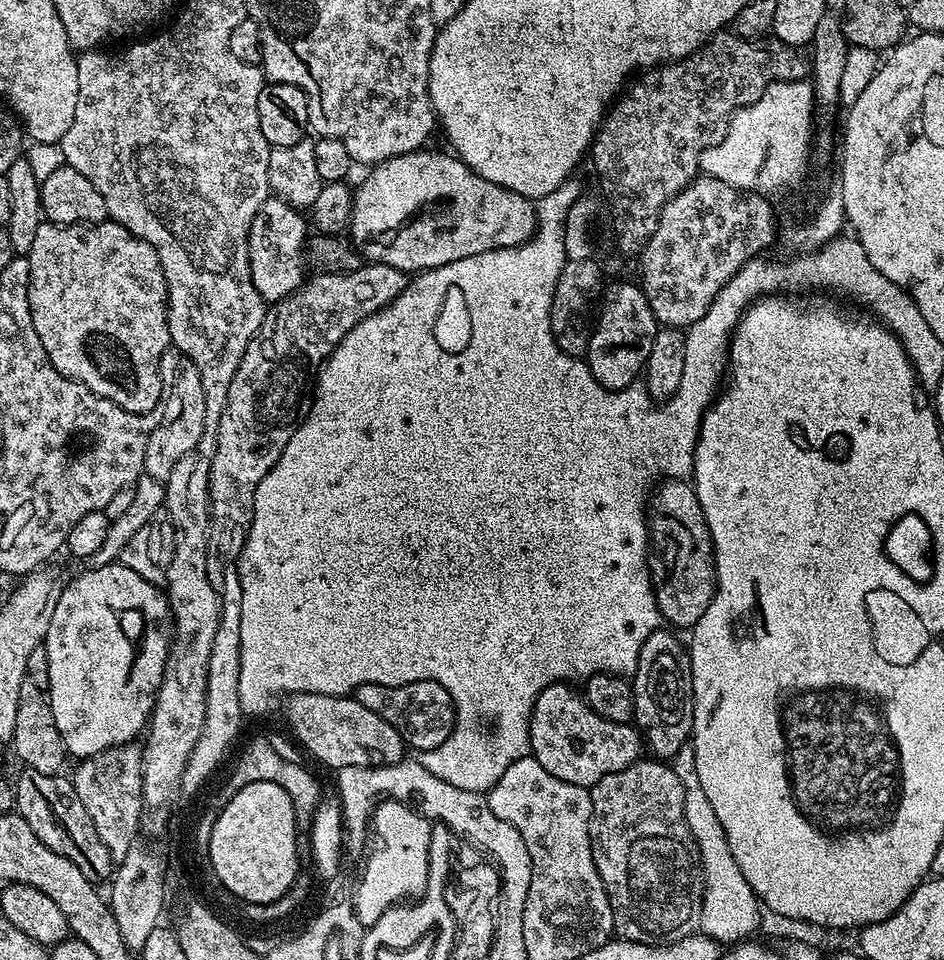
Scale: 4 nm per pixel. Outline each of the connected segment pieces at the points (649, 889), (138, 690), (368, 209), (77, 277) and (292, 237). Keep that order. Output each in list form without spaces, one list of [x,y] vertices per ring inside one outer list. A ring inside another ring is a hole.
[[[648,758],[648,761],[639,760],[629,766],[626,770],[615,771],[605,778],[599,779],[593,784],[590,791],[592,794],[590,834],[592,835],[592,853],[598,874],[604,883],[604,889],[608,891],[610,906],[612,907],[612,926],[615,935],[622,940],[630,942],[642,942],[643,944],[669,944],[678,942],[682,938],[693,935],[700,927],[700,915],[704,905],[704,871],[698,854],[698,846],[686,826],[684,817],[685,788],[681,779],[678,778],[676,770],[663,761]]]
[[[117,562],[101,568],[88,568],[81,576],[74,577],[69,584],[65,583],[61,587],[60,597],[54,606],[54,618],[50,618],[50,630],[46,634],[43,646],[46,650],[46,658],[50,658],[50,682],[46,689],[46,695],[52,707],[54,722],[58,726],[58,734],[62,734],[64,751],[69,757],[97,756],[111,748],[119,748],[122,744],[133,743],[137,739],[136,735],[139,732],[141,735],[145,731],[152,714],[152,708],[156,705],[157,685],[153,683],[152,668],[163,670],[166,666],[168,647],[172,644],[172,634],[172,611],[168,605],[167,595],[157,585],[146,582],[146,578],[134,574],[134,570],[130,570],[125,564]]]
[[[417,150],[406,152],[401,156],[395,156],[389,160],[375,165],[372,172],[360,185],[355,185],[352,198],[352,223],[350,225],[350,241],[353,247],[362,253],[365,261],[373,264],[385,264],[402,270],[405,274],[419,274],[428,271],[429,268],[446,266],[450,262],[458,262],[458,258],[470,258],[474,254],[486,254],[490,250],[502,250],[513,248],[519,244],[525,244],[536,232],[536,204],[522,194],[514,194],[514,190],[506,190],[494,182],[486,182],[474,170],[470,170],[460,161],[459,156],[444,152],[428,152],[429,150]]]
[[[109,218],[103,220],[101,224],[53,224],[51,222],[41,222],[38,226],[38,234],[34,238],[34,246],[30,246],[28,251],[28,265],[30,274],[28,275],[28,301],[30,302],[30,318],[34,322],[34,330],[38,330],[38,338],[50,358],[50,362],[61,374],[67,376],[69,380],[77,380],[79,384],[84,384],[93,394],[106,398],[129,414],[135,412],[152,412],[161,403],[160,391],[165,391],[166,384],[160,381],[160,359],[164,356],[164,351],[169,351],[170,341],[168,338],[168,283],[162,270],[162,262],[150,246],[142,238],[130,234],[121,224]]]
[[[269,195],[268,200],[262,202],[262,206],[258,210],[258,214],[254,214],[254,222],[250,226],[248,253],[250,254],[250,278],[254,282],[254,290],[258,290],[258,294],[264,301],[275,302],[286,298],[305,283],[306,245],[309,237],[310,224],[301,209],[290,206],[285,200],[280,200],[274,195]]]

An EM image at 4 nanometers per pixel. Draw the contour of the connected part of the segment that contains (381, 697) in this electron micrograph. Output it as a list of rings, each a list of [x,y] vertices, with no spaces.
[[[419,680],[404,683],[402,686],[382,686],[378,683],[364,683],[356,688],[354,699],[361,702],[366,709],[372,710],[380,718],[399,732],[409,749],[423,752],[436,749],[453,732],[456,724],[456,707],[452,695],[438,682]]]

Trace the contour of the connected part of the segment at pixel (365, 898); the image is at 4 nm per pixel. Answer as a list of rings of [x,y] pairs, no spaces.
[[[387,802],[379,814],[372,816],[374,834],[383,839],[384,848],[372,852],[363,865],[353,908],[361,927],[370,928],[382,914],[391,911],[394,904],[423,897],[428,888],[430,830],[433,823],[411,805]]]

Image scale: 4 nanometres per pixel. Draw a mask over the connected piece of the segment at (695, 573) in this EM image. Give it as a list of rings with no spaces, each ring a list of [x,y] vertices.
[[[665,479],[651,493],[648,571],[652,573],[656,608],[669,625],[677,624],[672,625],[677,629],[691,629],[698,618],[706,614],[706,606],[710,606],[710,602],[716,597],[716,559],[712,553],[712,535],[706,526],[696,489],[687,479]]]

